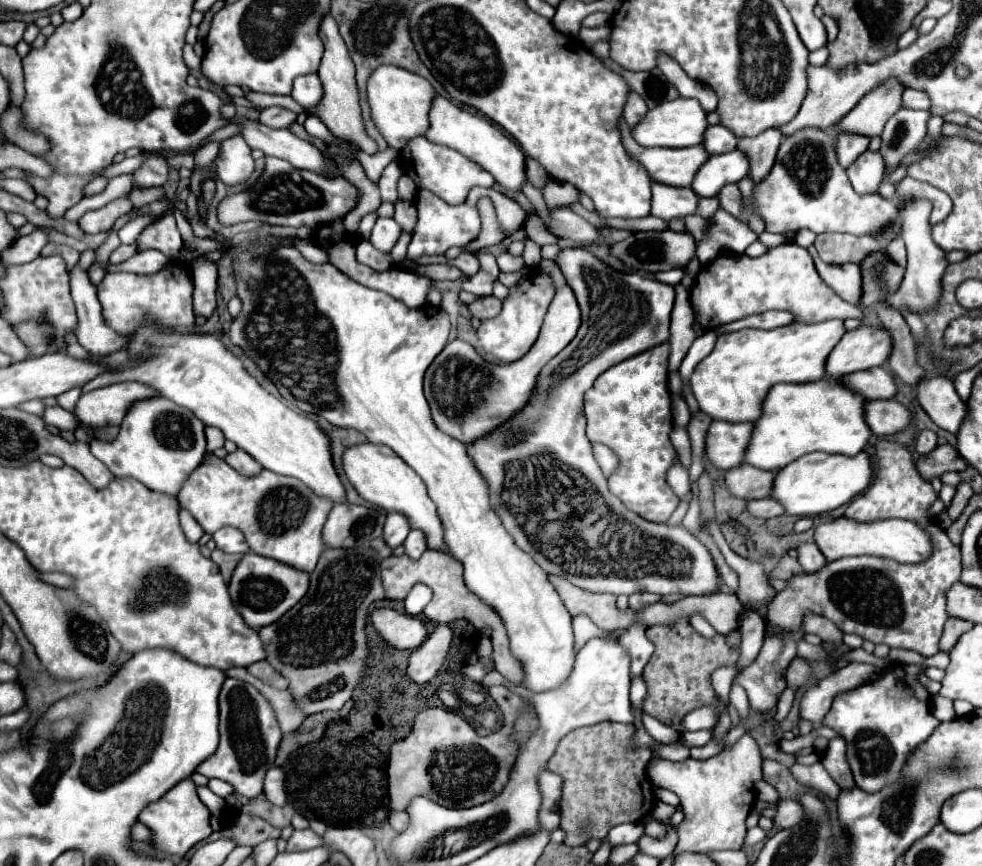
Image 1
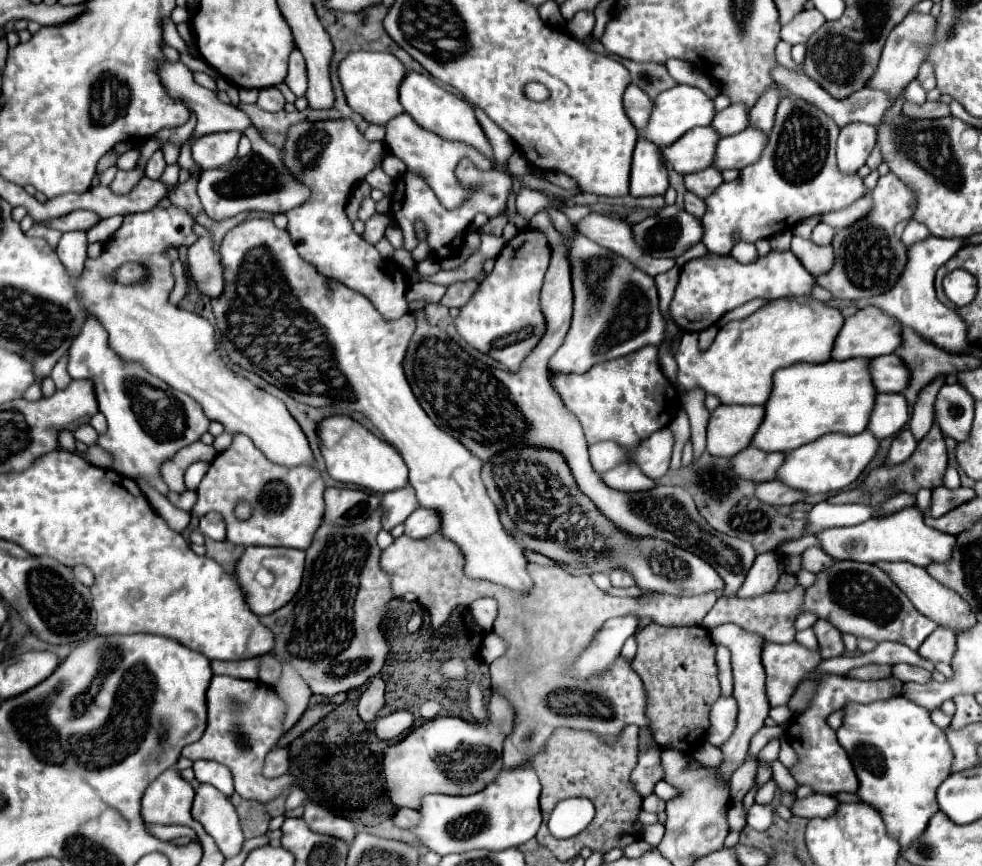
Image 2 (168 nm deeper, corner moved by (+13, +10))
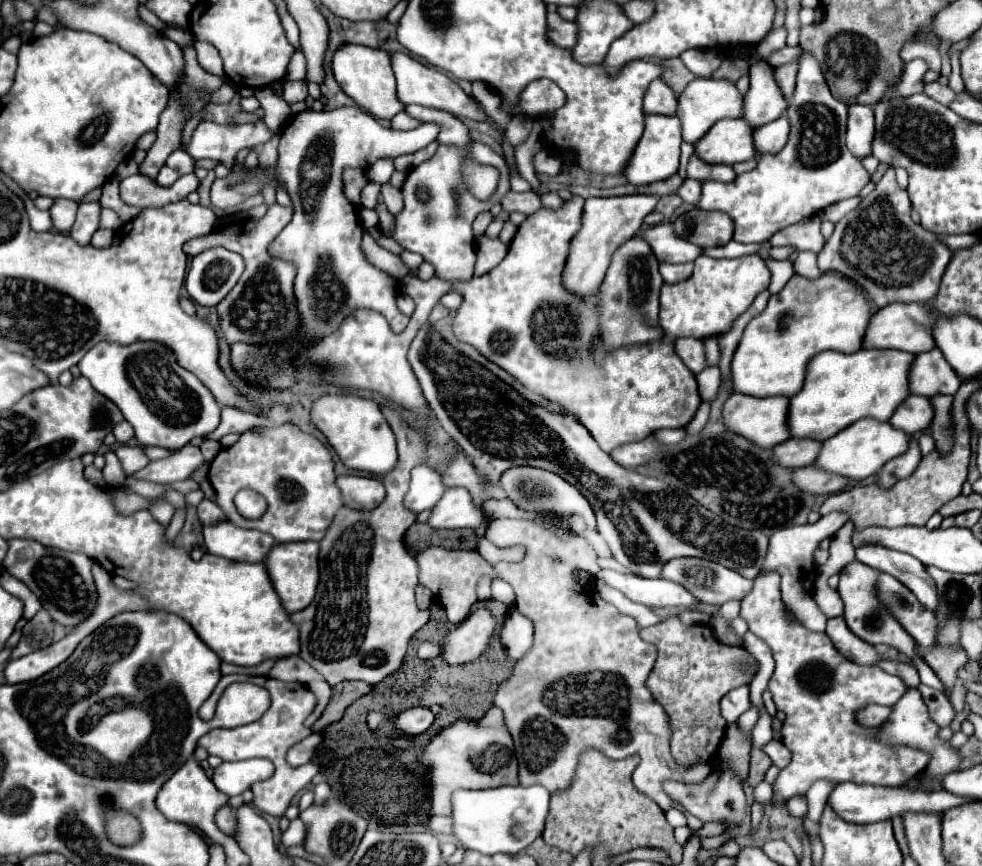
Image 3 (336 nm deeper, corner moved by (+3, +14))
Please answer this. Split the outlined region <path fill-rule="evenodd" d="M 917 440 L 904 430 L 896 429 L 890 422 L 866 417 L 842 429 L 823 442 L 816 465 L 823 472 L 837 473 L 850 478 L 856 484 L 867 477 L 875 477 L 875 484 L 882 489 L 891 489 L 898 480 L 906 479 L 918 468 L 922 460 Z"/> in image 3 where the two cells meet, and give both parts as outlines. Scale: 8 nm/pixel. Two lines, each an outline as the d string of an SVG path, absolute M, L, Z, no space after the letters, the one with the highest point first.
M866 417L842 429L823 442L816 465L823 472L837 473L837 476L850 478L856 484L867 477L876 477L879 469L888 461L906 453L913 436L904 430L896 429L890 422L882 422Z
M913 438L906 453L888 461L879 469L875 477L875 484L885 490L891 489L891 486L894 486L898 480L906 479L906 477L912 475L922 458L917 440Z

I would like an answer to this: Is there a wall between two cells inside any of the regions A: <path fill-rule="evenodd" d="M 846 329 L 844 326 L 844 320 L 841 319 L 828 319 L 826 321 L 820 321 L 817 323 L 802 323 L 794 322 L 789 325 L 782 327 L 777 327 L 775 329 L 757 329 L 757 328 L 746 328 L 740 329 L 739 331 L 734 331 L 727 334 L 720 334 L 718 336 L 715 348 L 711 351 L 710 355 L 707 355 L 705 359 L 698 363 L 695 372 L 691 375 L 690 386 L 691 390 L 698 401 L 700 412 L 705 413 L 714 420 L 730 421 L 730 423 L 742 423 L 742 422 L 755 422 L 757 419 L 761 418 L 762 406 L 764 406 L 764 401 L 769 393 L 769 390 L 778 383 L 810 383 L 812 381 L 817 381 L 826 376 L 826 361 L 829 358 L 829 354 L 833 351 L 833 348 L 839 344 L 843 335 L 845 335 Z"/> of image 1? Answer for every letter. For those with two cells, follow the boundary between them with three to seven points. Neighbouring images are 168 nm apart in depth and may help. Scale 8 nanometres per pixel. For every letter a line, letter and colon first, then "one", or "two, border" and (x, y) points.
A: one

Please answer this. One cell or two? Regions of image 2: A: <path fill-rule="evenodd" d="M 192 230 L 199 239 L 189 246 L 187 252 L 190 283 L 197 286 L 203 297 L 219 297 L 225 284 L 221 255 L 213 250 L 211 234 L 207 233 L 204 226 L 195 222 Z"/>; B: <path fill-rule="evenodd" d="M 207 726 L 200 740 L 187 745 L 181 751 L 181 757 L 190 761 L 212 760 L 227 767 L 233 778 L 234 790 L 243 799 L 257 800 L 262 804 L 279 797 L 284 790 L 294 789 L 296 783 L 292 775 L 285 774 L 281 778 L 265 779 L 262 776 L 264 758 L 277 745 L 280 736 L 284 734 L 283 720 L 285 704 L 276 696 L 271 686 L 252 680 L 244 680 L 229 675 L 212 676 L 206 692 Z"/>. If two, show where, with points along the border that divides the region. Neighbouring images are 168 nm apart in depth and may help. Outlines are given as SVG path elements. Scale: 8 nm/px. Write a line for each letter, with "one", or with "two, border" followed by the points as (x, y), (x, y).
A: one
B: one

